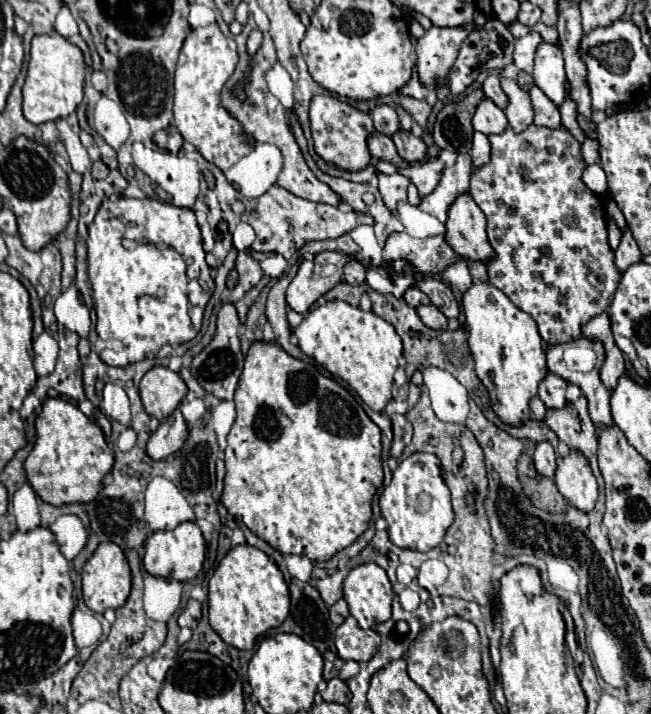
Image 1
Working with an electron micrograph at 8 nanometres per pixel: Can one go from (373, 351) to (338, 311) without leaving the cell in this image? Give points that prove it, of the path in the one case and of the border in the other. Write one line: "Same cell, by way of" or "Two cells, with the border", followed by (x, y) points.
Same cell, by way of (364, 340)

